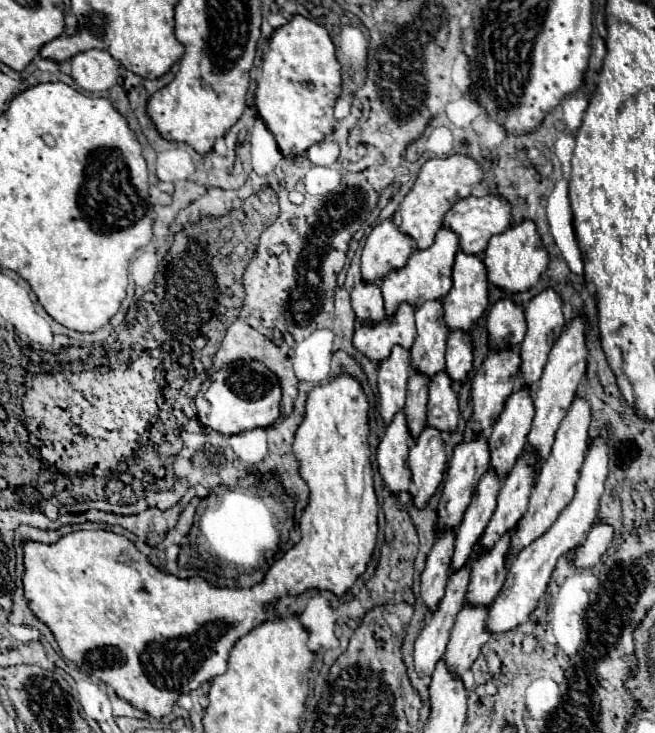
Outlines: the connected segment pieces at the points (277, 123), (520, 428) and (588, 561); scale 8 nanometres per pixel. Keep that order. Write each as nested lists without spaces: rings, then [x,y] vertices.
[[[295,15],[287,25],[275,29],[269,43],[271,49],[263,55],[263,75],[255,91],[255,107],[281,153],[295,159],[337,127],[333,107],[341,93],[341,65],[335,59],[329,33],[303,15]]]
[[[519,387],[505,403],[501,419],[491,429],[489,437],[489,469],[505,479],[519,455],[525,449],[525,435],[529,433],[533,421],[533,399],[529,387]]]
[[[597,523],[589,529],[585,541],[575,547],[575,565],[577,567],[593,567],[599,563],[601,555],[609,549],[613,541],[613,527]]]

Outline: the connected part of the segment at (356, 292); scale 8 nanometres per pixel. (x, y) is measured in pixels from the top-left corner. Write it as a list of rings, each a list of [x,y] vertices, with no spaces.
[[[361,283],[351,291],[351,307],[359,325],[377,325],[385,319],[381,289],[375,283]]]

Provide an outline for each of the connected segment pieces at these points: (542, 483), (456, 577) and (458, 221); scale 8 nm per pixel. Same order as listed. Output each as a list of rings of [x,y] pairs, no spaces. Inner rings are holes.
[[[575,399],[567,417],[561,421],[557,435],[555,435],[555,443],[553,449],[547,457],[547,461],[543,463],[537,479],[535,479],[535,487],[531,491],[529,497],[529,509],[523,515],[523,519],[519,521],[513,537],[511,537],[511,545],[507,551],[507,557],[515,557],[519,551],[523,551],[531,541],[535,541],[537,537],[541,537],[559,517],[559,513],[571,503],[573,495],[575,495],[575,483],[579,481],[579,471],[587,453],[587,429],[591,423],[591,409],[589,403],[585,399]]]
[[[469,565],[449,577],[449,583],[445,587],[445,597],[441,599],[439,607],[429,615],[429,619],[425,619],[425,625],[423,625],[423,629],[421,629],[421,633],[419,633],[417,641],[415,641],[415,671],[419,673],[419,677],[429,677],[433,673],[437,661],[443,659],[445,647],[449,643],[449,633],[451,633],[451,629],[455,625],[457,613],[463,607],[467,585],[469,585]]]
[[[485,195],[485,197],[465,197],[457,201],[451,211],[443,219],[443,227],[453,231],[459,237],[459,249],[465,255],[481,257],[489,239],[507,231],[511,225],[511,207],[499,195]]]

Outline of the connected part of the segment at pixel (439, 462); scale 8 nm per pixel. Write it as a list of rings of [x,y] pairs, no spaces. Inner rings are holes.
[[[425,427],[425,431],[417,437],[409,451],[409,469],[411,481],[415,489],[413,503],[417,509],[427,507],[429,499],[435,495],[437,487],[443,481],[443,473],[447,467],[447,457],[441,441],[441,433],[437,429]]]

